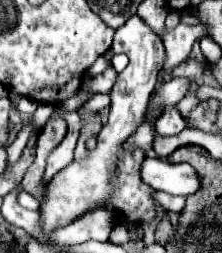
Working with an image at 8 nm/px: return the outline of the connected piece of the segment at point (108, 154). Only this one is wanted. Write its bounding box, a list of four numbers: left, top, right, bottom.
[40,16,166,236]

